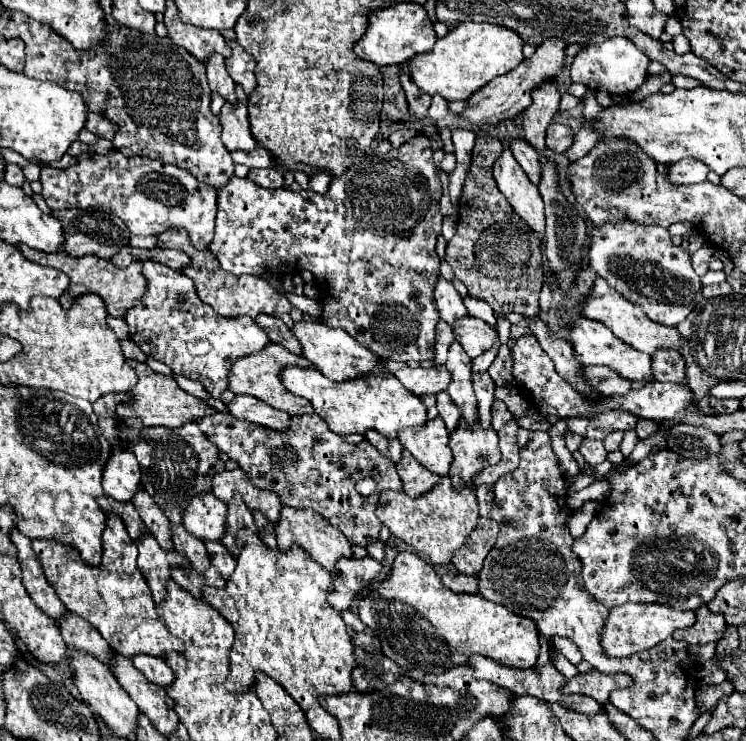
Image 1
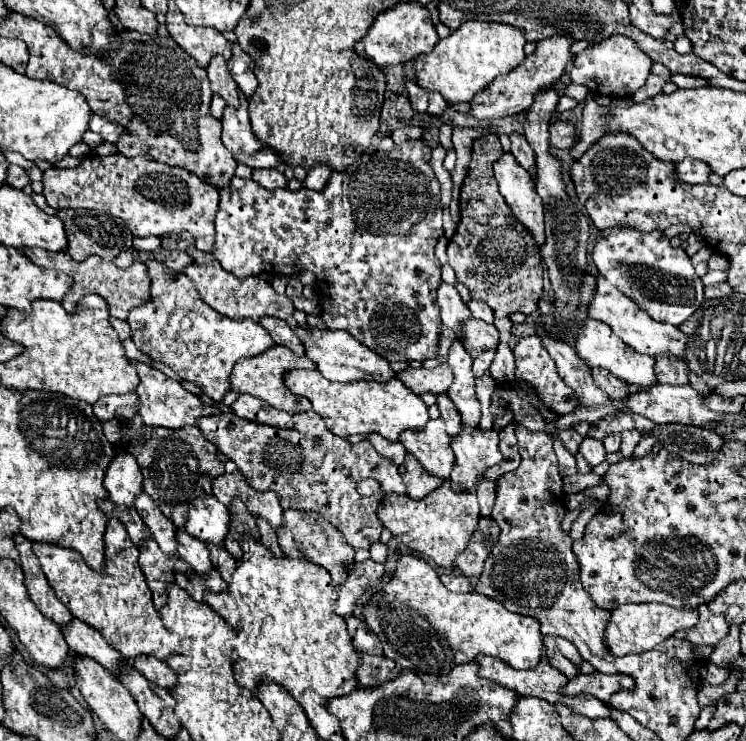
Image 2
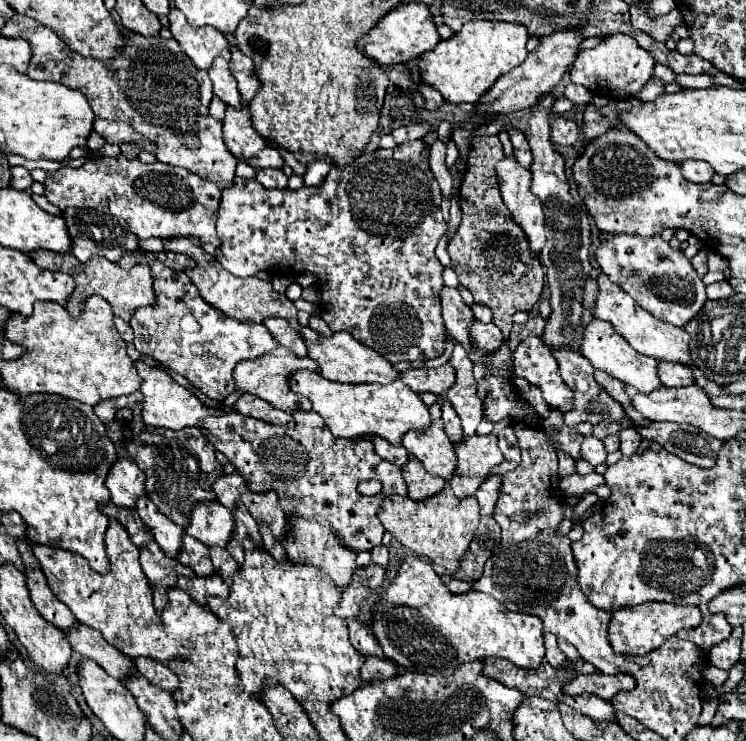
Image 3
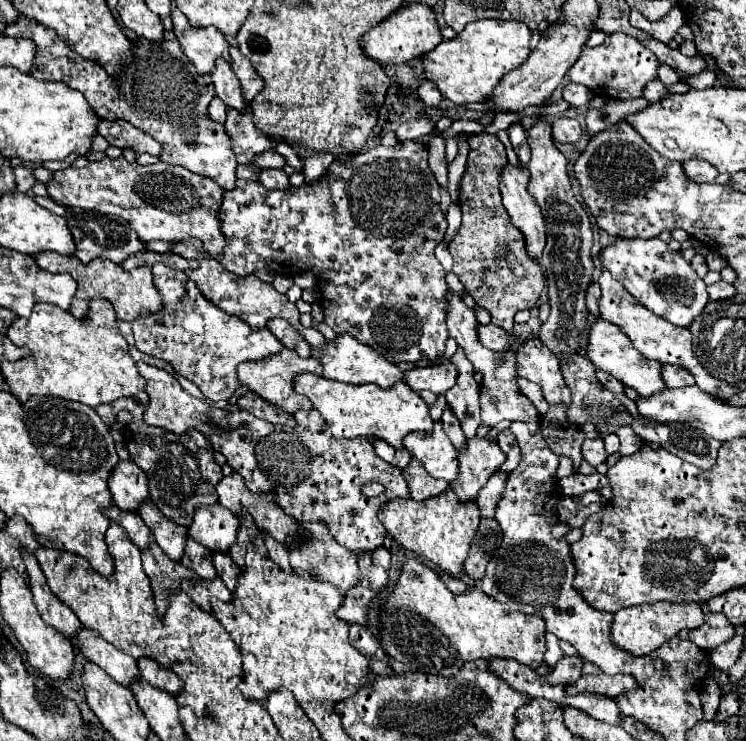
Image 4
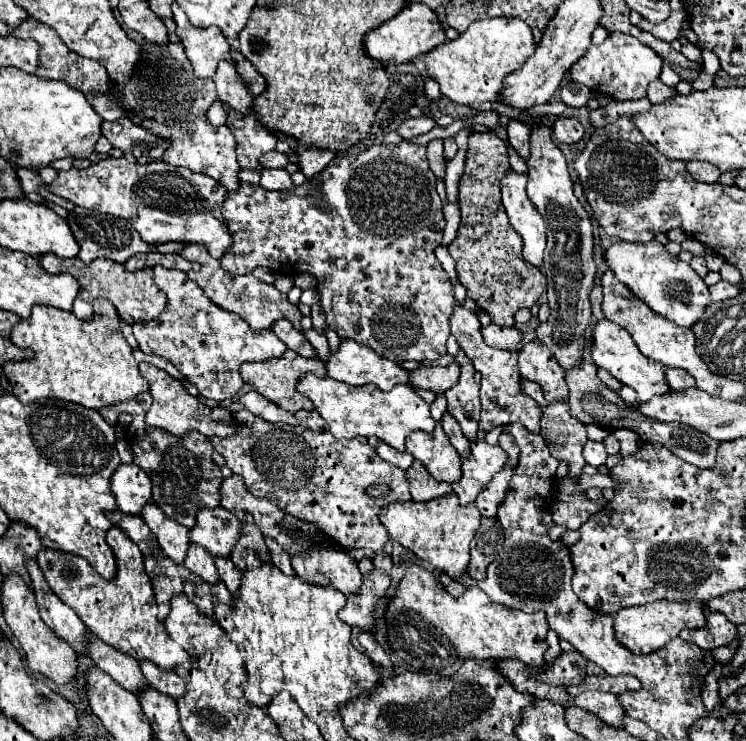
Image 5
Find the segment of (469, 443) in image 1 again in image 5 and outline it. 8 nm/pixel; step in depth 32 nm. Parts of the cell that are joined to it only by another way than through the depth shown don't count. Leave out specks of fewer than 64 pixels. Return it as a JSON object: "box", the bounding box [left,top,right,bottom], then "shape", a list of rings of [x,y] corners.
{"box":[452,440,506,506],"shape":[[[474,440],[470,448],[472,456],[462,458],[462,478],[452,486],[462,506],[476,502],[490,478],[494,478],[498,470],[506,468],[506,454],[500,446],[490,446],[486,440]]]}

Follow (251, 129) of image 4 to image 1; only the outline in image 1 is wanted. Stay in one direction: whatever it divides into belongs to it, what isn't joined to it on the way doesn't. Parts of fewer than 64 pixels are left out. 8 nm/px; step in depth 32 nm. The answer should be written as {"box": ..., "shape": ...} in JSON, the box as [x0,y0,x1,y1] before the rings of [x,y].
{"box":[220,86,258,152],"shape":[[[236,86],[236,96],[238,96],[238,106],[224,104],[222,114],[220,114],[220,124],[222,124],[222,142],[228,146],[228,150],[244,150],[252,152],[258,148],[258,142],[254,140],[248,124],[248,96],[240,86]]]}

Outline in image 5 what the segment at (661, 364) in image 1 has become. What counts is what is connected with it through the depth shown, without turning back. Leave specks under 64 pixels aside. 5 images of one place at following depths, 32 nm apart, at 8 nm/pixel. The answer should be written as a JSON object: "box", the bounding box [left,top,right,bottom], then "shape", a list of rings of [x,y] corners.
{"box":[666,368,696,390],"shape":[[[668,368],[666,370],[666,380],[670,384],[672,390],[686,390],[690,386],[696,386],[694,384],[694,378],[686,372],[686,370],[676,370],[676,368]]]}

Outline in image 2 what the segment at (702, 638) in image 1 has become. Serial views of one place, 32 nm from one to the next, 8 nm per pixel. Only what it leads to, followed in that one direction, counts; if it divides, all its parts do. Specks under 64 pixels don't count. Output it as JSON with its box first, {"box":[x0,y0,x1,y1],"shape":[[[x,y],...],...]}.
{"box":[676,604,730,646],"shape":[[[702,604],[698,608],[698,612],[700,612],[700,622],[686,632],[684,630],[678,632],[676,636],[678,638],[686,636],[686,640],[692,642],[694,646],[714,646],[714,644],[718,644],[730,632],[726,618],[722,618],[722,614],[712,614],[706,604]]]}

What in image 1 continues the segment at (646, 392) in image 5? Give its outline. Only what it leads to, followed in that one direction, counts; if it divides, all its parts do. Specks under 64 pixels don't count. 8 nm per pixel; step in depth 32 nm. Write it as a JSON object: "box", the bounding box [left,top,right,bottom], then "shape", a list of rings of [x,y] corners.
{"box":[568,318,652,384],"shape":[[[580,318],[574,322],[574,328],[568,330],[568,338],[572,340],[574,354],[582,364],[586,364],[586,366],[608,366],[618,376],[632,380],[632,382],[646,384],[648,380],[652,380],[652,356],[642,354],[642,352],[634,350],[632,346],[628,346],[626,342],[622,342],[620,338],[616,338],[612,334],[612,330],[606,328],[602,322],[594,322],[590,318]]]}

